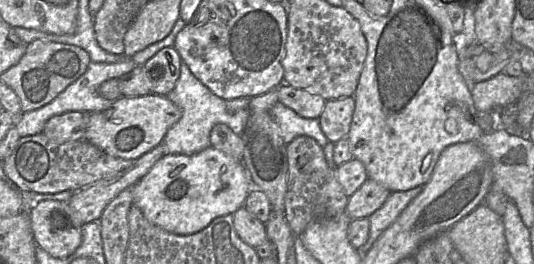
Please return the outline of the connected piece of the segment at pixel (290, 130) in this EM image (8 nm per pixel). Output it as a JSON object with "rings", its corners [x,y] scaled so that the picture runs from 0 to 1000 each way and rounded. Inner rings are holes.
{"rings":[[[522,383],[511,402],[507,436],[534,545],[566,511],[584,519],[603,561],[616,538],[601,492],[597,447],[567,447]]]}

